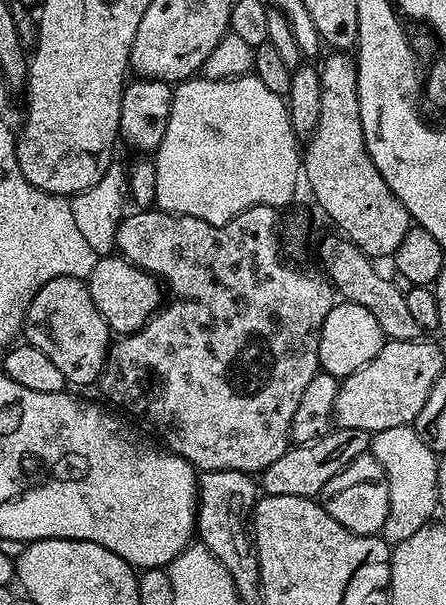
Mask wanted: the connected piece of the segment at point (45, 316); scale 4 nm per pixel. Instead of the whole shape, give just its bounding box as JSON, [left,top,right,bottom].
[24,275,112,387]

